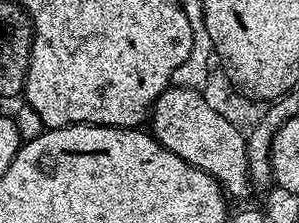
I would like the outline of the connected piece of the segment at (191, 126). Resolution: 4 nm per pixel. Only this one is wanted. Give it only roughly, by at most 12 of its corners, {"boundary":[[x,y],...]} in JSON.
{"boundary":[[173,85],[148,127],[164,149],[251,193],[246,135],[201,90]]}

